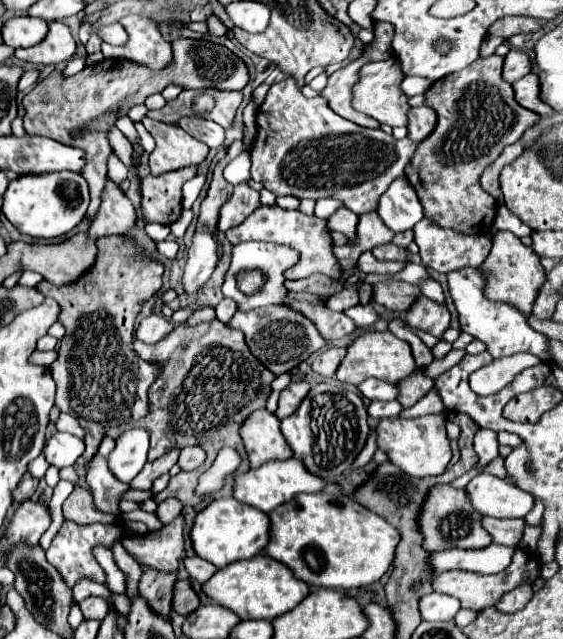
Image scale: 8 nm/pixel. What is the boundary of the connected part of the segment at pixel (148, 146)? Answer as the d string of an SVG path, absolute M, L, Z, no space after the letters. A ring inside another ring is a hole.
M136 122L136 130L138 130L140 138L142 138L142 146L144 146L144 150L150 154L150 152L156 148L156 144L154 144L154 138L150 136L150 132L144 128L144 124L142 124L142 122Z

